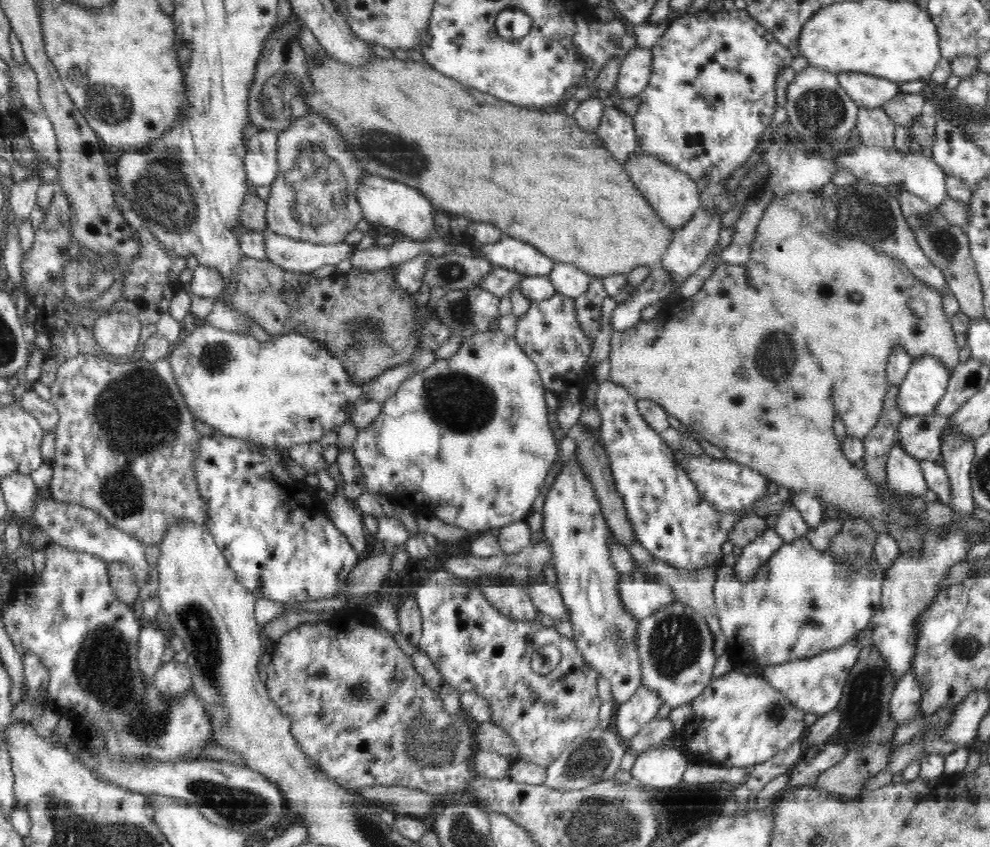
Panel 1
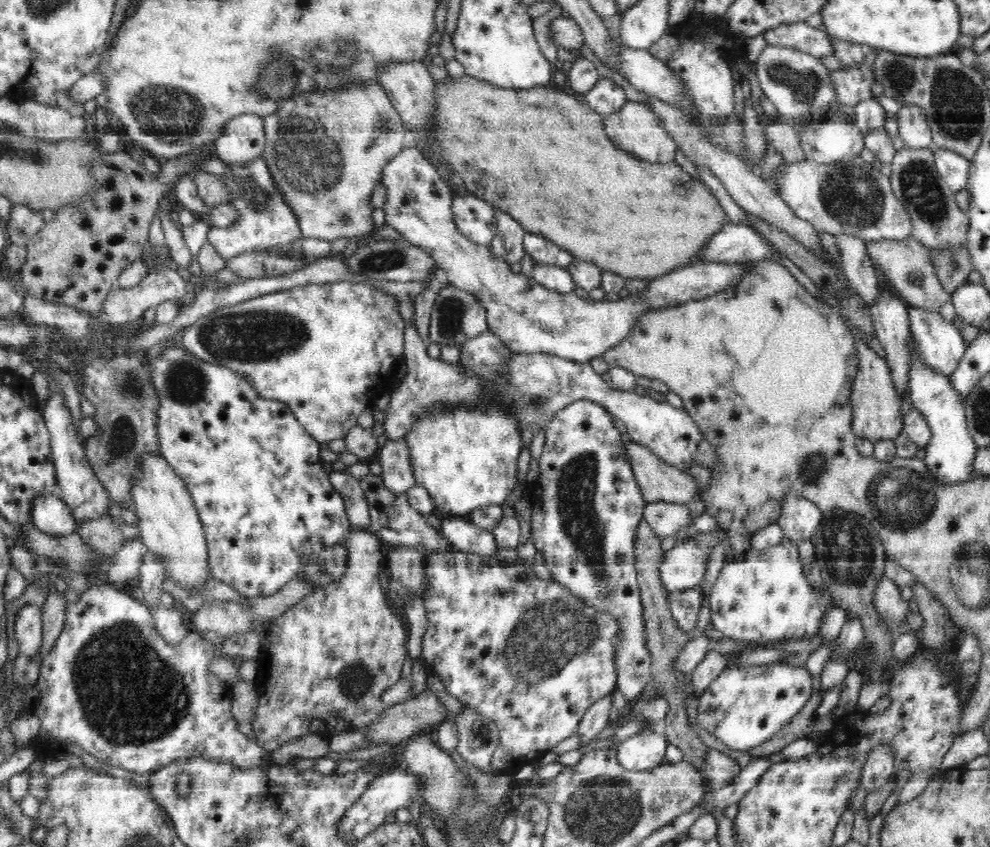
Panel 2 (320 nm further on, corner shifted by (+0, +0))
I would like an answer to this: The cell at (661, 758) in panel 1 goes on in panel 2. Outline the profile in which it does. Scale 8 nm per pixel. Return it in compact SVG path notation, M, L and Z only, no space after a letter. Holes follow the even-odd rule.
M644 729L623 740L615 754L626 770L650 770L665 762L668 743L662 734Z

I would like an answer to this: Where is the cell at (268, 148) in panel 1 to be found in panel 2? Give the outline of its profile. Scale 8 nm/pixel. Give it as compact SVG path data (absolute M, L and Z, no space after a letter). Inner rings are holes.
M252 113L235 116L223 125L222 130L213 141L216 142L216 156L228 165L245 165L256 157L262 157L267 143L263 117Z

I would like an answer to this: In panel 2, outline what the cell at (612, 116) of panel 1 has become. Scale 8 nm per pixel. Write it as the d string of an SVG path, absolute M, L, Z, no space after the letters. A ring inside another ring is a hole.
M604 77L585 92L583 99L602 116L618 112L628 102L624 90L612 79Z

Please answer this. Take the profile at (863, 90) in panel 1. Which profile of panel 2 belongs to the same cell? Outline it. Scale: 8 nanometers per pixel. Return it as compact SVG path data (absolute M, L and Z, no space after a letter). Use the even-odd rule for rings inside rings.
M805 21L797 25L778 26L764 33L767 43L795 49L814 56L816 59L834 56L834 46L823 29L812 28Z

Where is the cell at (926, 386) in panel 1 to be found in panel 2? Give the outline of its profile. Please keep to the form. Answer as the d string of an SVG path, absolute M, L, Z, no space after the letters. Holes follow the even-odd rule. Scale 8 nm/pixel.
M909 307L910 334L914 337L914 345L918 351L918 357L934 371L934 373L952 374L960 364L966 350L966 341L962 340L962 334L953 322L946 322L940 313Z

